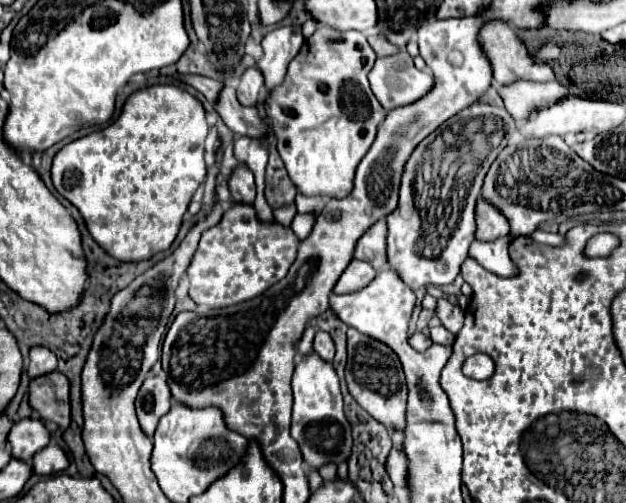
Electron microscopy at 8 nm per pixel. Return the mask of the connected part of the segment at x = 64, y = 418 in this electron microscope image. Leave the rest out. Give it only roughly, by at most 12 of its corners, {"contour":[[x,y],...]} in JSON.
{"contour":[[30,378],[28,404],[62,430],[70,424],[68,378]]}

